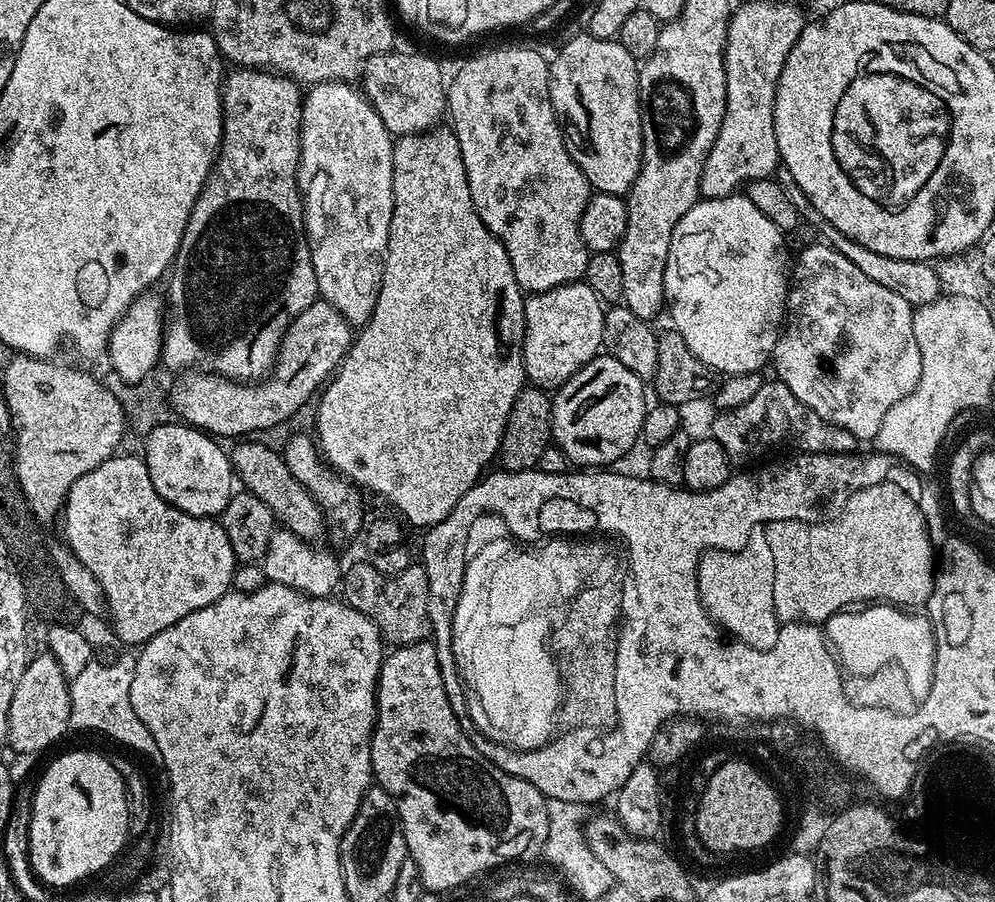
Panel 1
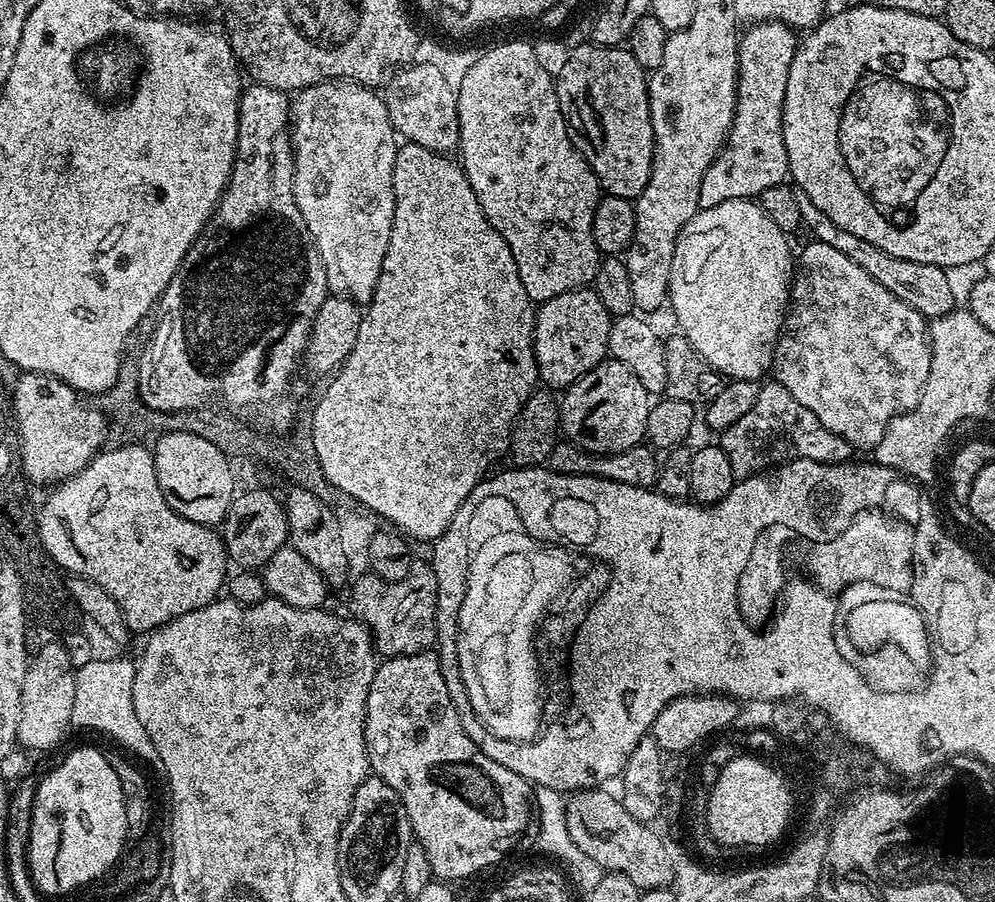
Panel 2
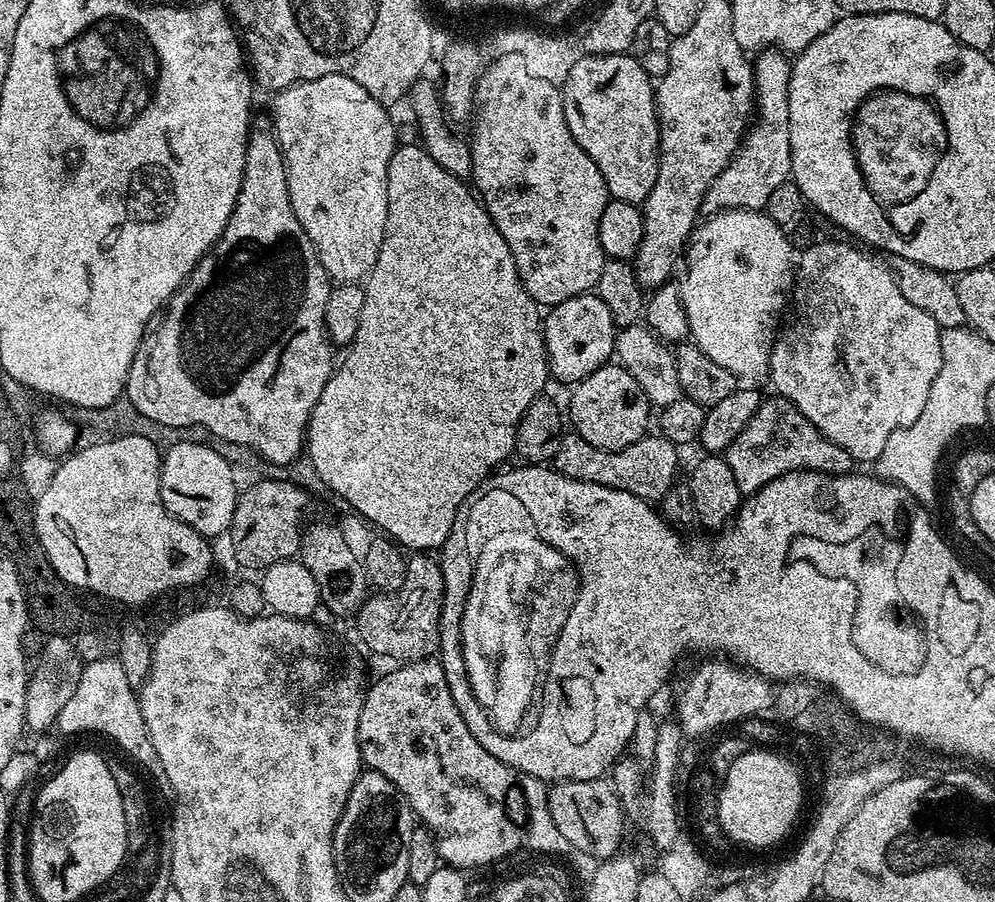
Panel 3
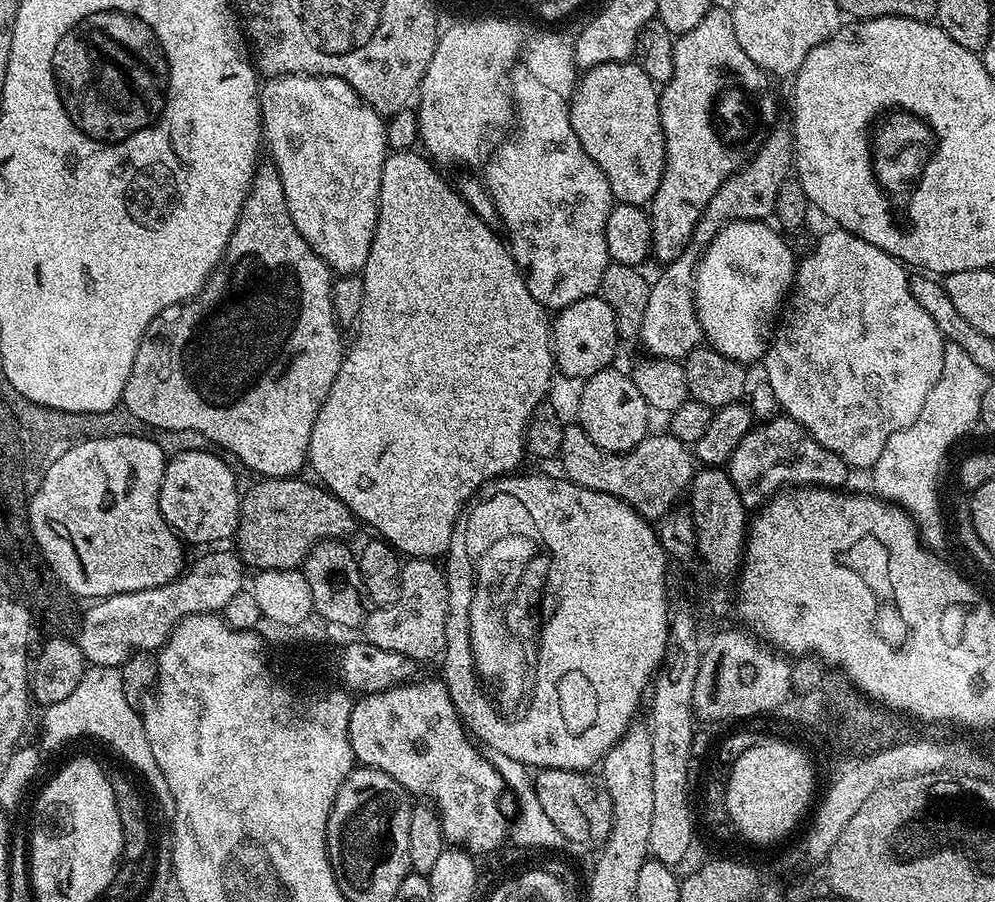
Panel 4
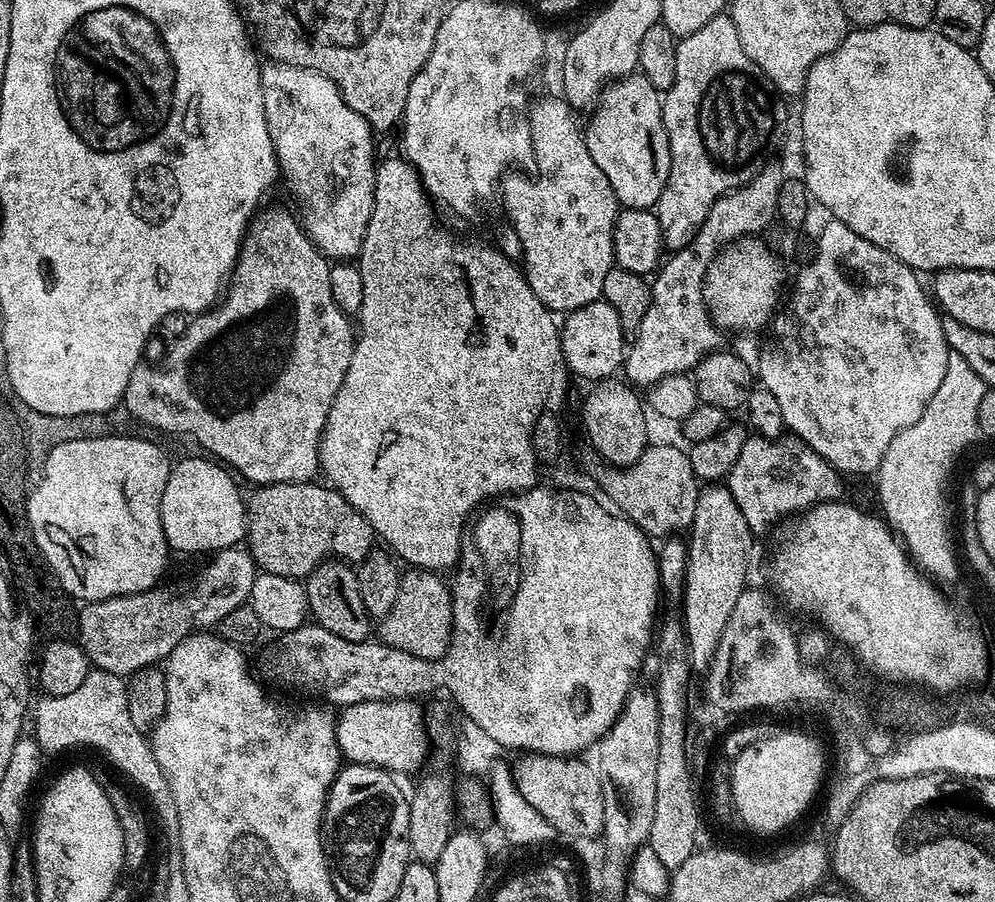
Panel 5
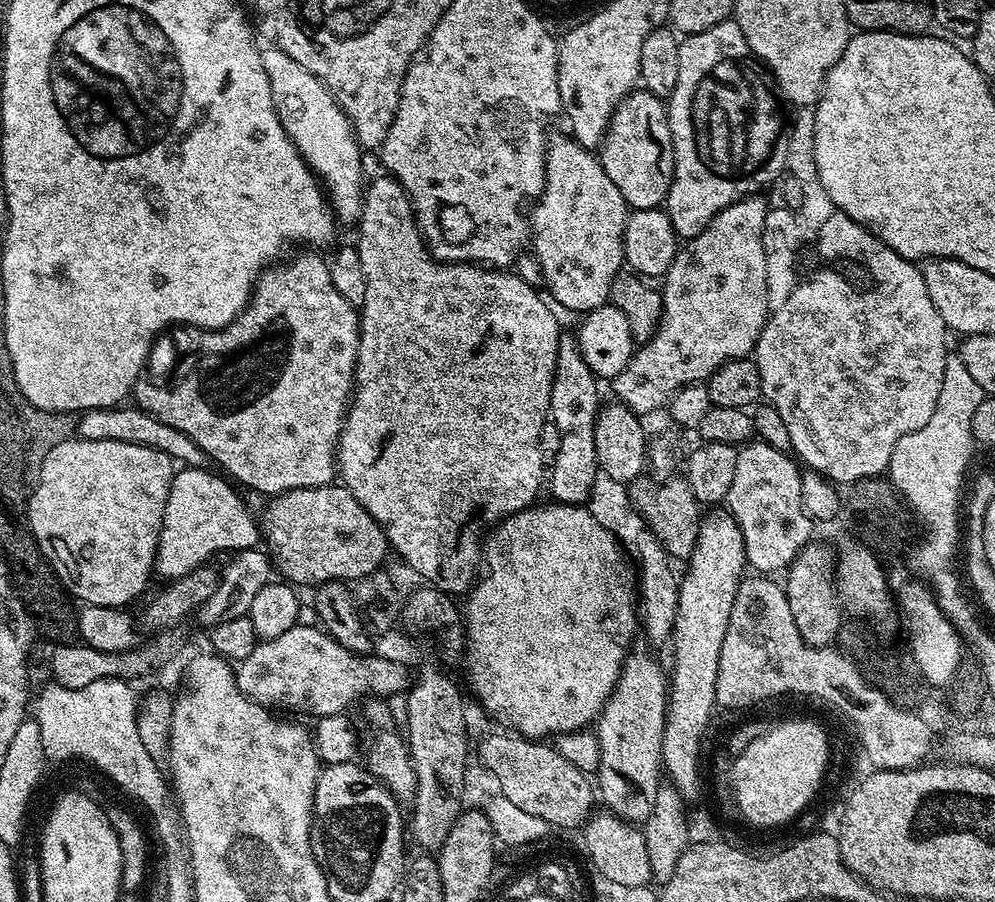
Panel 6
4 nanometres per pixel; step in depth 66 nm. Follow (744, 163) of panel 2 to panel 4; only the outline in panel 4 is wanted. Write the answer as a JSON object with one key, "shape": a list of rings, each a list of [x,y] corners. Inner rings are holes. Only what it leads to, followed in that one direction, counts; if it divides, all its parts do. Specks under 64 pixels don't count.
{"shape":[[[773,127],[756,155],[740,171],[722,182],[718,194],[710,198],[696,229],[692,231],[693,245],[707,246],[726,225],[736,220],[767,221],[775,213],[778,189],[794,172],[794,132],[791,127],[780,127]]]}

